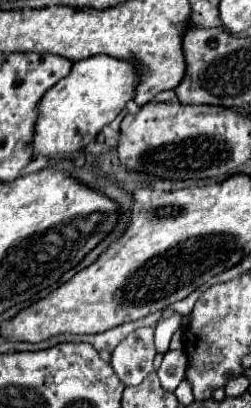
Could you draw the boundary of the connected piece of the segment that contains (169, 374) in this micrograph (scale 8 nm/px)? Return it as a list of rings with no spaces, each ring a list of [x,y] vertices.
[[[168,350],[164,354],[164,360],[158,370],[158,378],[160,378],[160,384],[164,386],[164,390],[174,392],[178,388],[178,384],[184,380],[184,370],[186,370],[184,350]]]

